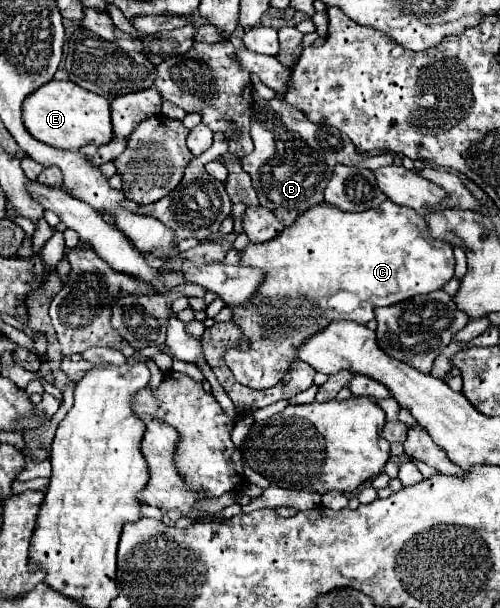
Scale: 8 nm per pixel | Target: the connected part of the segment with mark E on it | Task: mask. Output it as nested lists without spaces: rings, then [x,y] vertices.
[[[51,79],[47,85],[41,85],[39,91],[25,97],[23,123],[25,123],[25,129],[37,141],[43,141],[55,149],[67,149],[67,151],[77,151],[89,143],[105,145],[107,141],[111,141],[111,135],[113,135],[109,101],[105,97],[99,97],[91,91],[81,89],[71,81]]]

